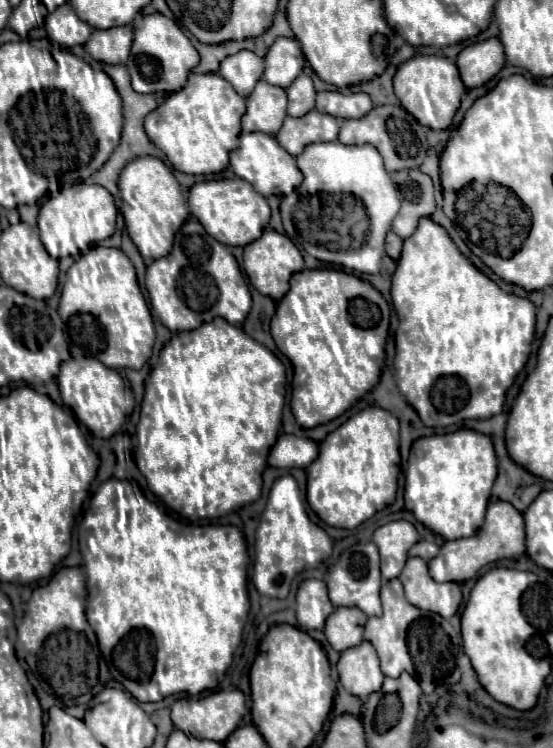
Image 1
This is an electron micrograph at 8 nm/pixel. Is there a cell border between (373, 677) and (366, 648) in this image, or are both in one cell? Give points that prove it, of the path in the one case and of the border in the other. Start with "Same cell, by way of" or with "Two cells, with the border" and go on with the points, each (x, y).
Same cell, by way of (371, 663)

